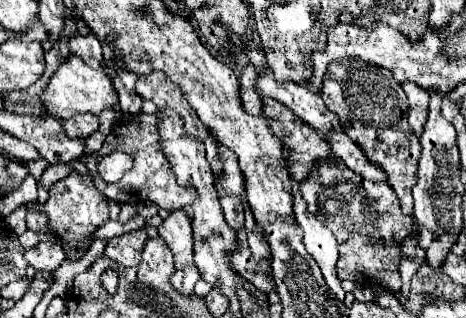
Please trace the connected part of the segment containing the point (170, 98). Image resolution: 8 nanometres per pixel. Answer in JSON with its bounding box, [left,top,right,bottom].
[136,70,222,176]

